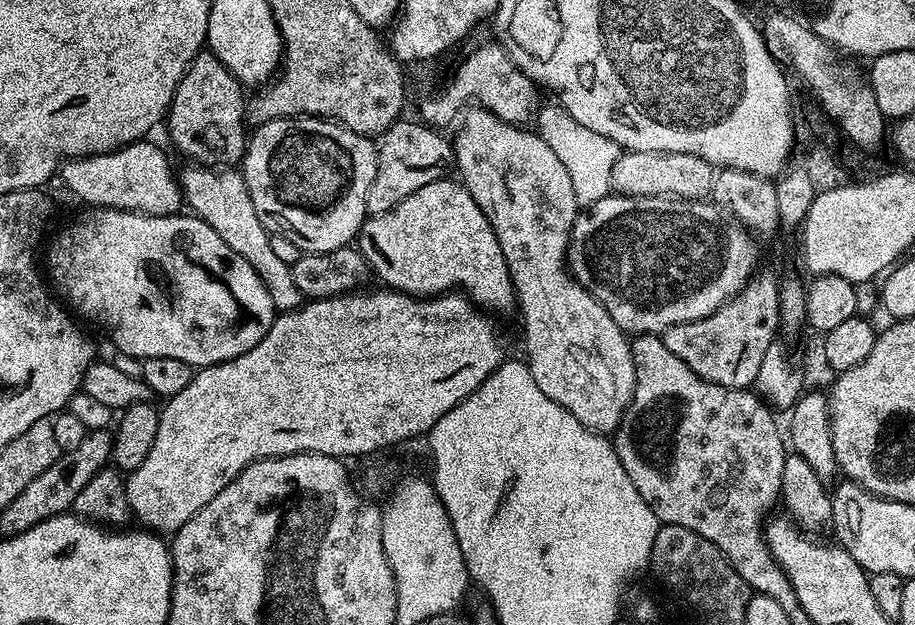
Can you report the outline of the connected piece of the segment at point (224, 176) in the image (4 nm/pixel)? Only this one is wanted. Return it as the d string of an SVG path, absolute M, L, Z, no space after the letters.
M188 166L184 173L179 173L178 179L183 203L192 207L189 208L191 215L206 222L206 226L210 226L210 230L214 230L234 254L246 258L246 262L254 266L254 274L262 278L277 313L293 312L305 303L302 290L298 290L294 282L292 266L282 262L270 248L271 235L262 226L254 202L250 202L250 190L246 190L243 171L228 166Z

